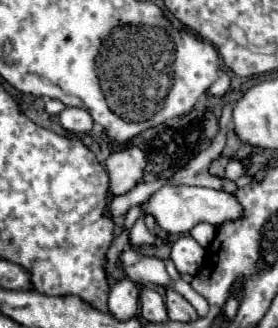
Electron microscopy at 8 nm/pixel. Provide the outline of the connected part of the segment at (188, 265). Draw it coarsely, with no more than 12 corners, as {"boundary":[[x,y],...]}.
{"boundary":[[193,237],[171,245],[171,261],[179,273],[195,275],[205,249]]}

